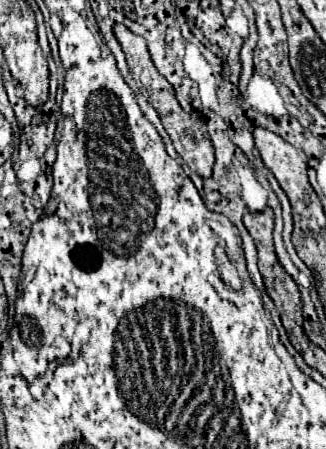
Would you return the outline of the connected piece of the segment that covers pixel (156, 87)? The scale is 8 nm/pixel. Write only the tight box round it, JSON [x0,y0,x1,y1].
[113,24,215,178]

